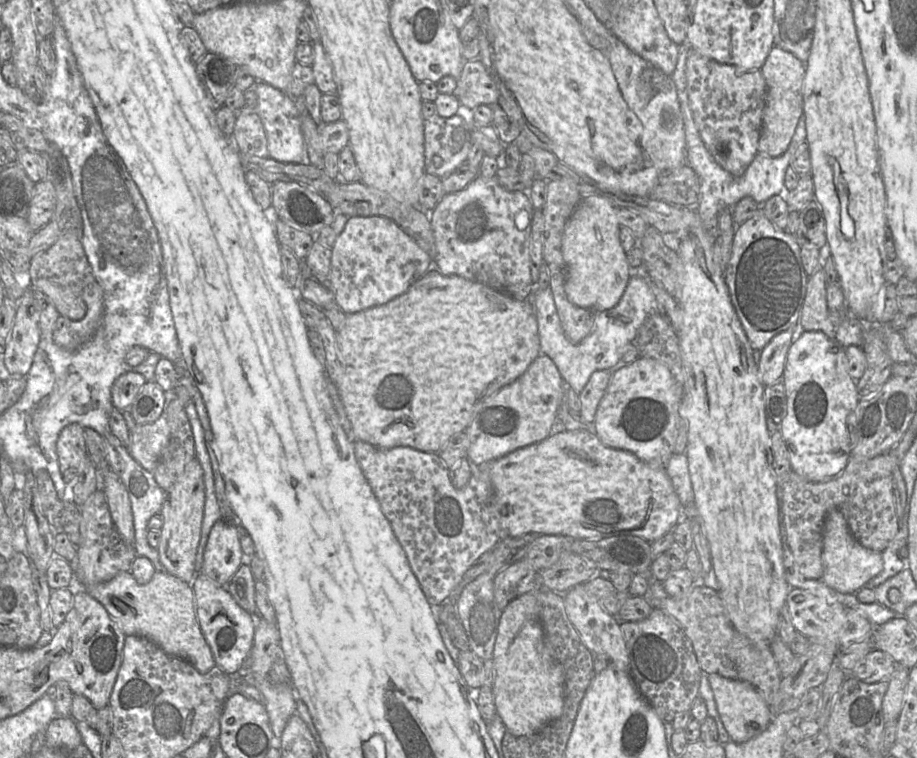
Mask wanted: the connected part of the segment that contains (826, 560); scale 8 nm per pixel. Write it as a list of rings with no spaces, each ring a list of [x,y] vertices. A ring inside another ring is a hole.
[[[838,509],[830,510],[824,520],[821,580],[830,588],[845,594],[856,594],[883,570],[882,552],[861,545],[851,533],[844,515]]]

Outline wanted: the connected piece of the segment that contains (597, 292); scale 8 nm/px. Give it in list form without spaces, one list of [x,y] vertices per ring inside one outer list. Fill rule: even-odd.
[[[588,194],[583,195],[579,205],[567,221],[565,226],[563,237],[562,237],[562,254],[566,265],[566,280],[565,280],[565,293],[568,300],[575,306],[585,308],[594,312],[602,312],[615,307],[620,301],[626,286],[631,277],[631,267],[629,266],[626,252],[624,251],[620,242],[620,223],[617,217],[617,209],[622,207],[617,207],[607,196],[603,194]]]

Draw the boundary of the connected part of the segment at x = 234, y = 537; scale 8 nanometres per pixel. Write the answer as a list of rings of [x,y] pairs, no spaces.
[[[219,519],[212,527],[204,550],[200,573],[221,586],[226,586],[241,564],[248,564],[251,557],[242,551],[237,522]]]

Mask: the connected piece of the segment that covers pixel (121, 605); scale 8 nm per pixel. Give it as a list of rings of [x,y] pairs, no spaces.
[[[156,571],[147,584],[140,585],[130,572],[120,572],[107,582],[83,587],[104,606],[126,636],[147,638],[169,656],[185,659],[200,673],[214,667],[214,657],[197,620],[191,583],[167,572]]]

